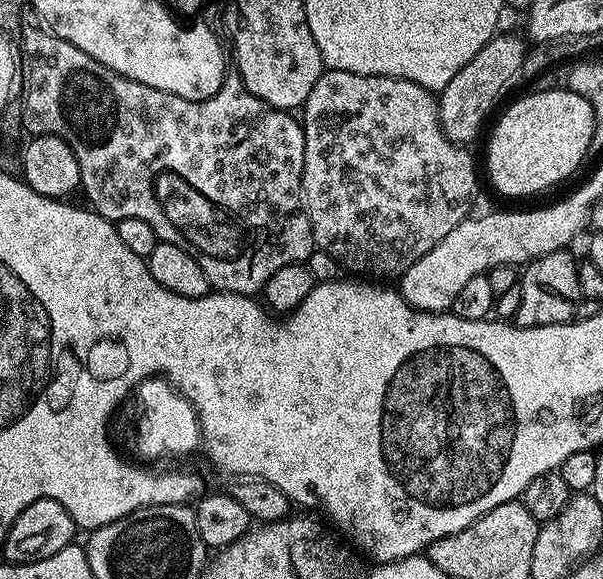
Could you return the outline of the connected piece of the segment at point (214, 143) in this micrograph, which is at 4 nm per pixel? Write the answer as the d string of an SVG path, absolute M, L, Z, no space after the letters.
M20 24L17 30L19 36L19 49L17 45L17 53L21 58L21 81L23 77L23 105L21 104L21 116L23 118L23 128L28 134L36 137L43 137L47 133L52 133L55 137L65 139L65 143L69 143L69 147L73 151L73 155L77 155L77 167L79 168L79 184L81 193L88 197L90 208L112 223L121 219L145 219L145 223L149 223L149 227L153 227L153 231L159 236L160 241L165 243L173 243L173 247L181 247L181 251L189 251L189 255L193 255L193 259L197 259L197 263L201 263L201 271L205 271L205 275L209 279L212 290L221 293L246 293L255 295L262 290L267 284L267 280L277 271L281 271L281 267L286 265L298 265L306 262L308 255L315 249L315 240L313 239L313 231L311 230L311 220L307 214L303 204L303 164L305 163L305 135L303 134L303 126L298 120L295 121L290 112L285 109L274 109L269 103L265 103L261 99L257 99L257 95L253 95L245 87L245 83L241 79L238 71L231 71L223 78L223 85L216 91L214 97L205 99L204 101L190 101L189 99L181 99L181 95L173 95L169 91L157 91L157 87L145 87L145 83L137 83L131 81L128 77L122 77L117 71L113 71L109 67L105 67L101 63L97 63L97 59L93 59L89 55L85 55L85 51L81 51L81 47L73 47L73 43L69 43L65 39L61 39L56 33L48 31L42 24L35 25Z

